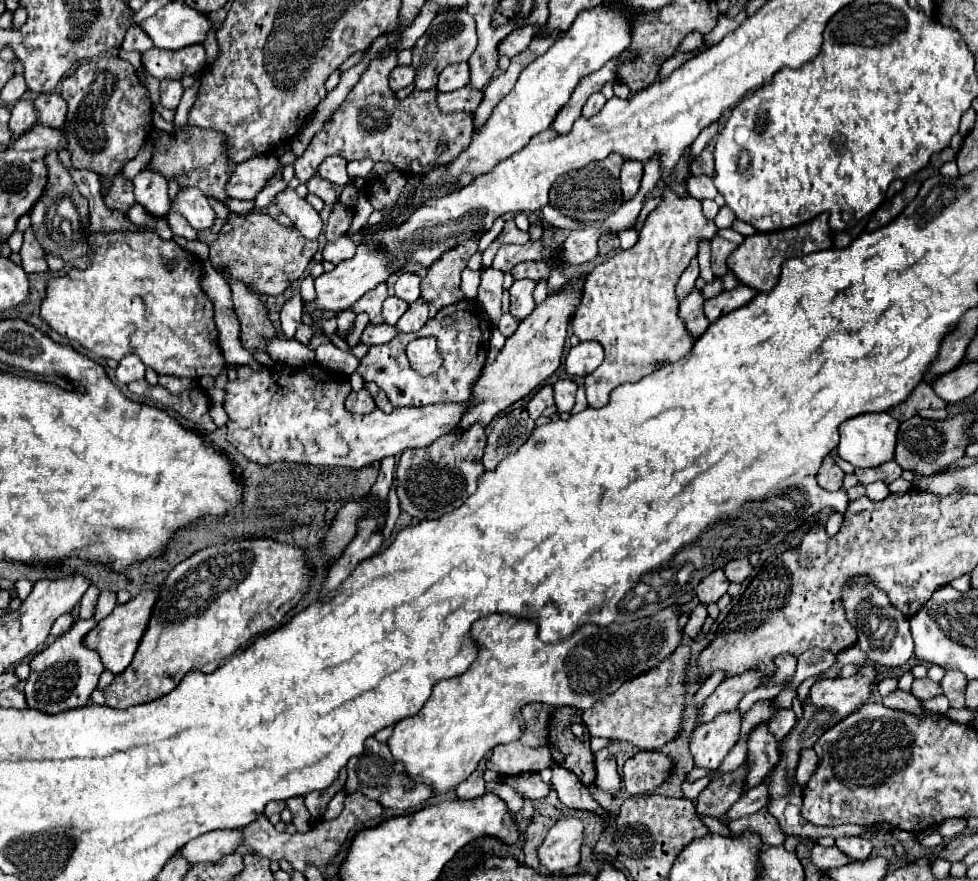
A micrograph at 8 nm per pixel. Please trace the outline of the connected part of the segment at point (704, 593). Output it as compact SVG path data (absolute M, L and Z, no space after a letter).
M717 569L697 585L695 593L701 603L709 605L709 603L717 603L727 593L727 589L729 589L727 577L725 577L723 569Z

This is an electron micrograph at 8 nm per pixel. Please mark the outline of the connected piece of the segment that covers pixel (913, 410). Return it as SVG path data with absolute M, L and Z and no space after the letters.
M919 383L917 389L909 395L909 399L901 405L897 405L895 409L891 409L889 413L895 415L899 421L907 421L909 417L917 415L917 411L921 409L945 409L947 403L943 399L939 399L933 391L933 387L929 383Z

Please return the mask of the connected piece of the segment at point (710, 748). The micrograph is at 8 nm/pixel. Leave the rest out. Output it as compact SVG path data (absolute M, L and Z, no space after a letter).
M733 709L731 713L721 713L719 717L715 717L715 721L699 725L691 739L691 753L695 765L717 769L739 741L741 721L741 711Z

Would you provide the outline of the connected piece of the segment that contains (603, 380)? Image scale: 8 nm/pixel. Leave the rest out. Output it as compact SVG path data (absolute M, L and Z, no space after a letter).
M665 187L663 203L649 213L635 247L619 251L613 259L587 273L583 299L571 329L579 341L593 339L605 349L605 361L585 377L589 407L603 407L615 387L635 383L655 371L659 363L675 363L691 351L697 339L677 315L679 299L673 289L689 261L697 255L699 239L713 237L715 231L715 223L703 215L697 199L689 195L681 199Z

